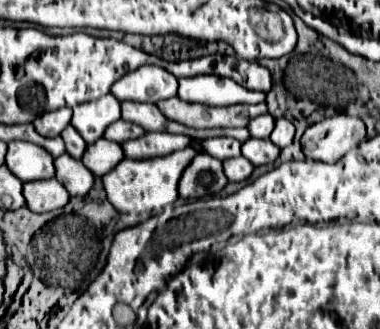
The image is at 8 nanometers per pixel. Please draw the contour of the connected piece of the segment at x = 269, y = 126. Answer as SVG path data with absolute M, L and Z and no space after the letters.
M263 114L263 116L257 116L249 122L249 132L253 138L269 138L269 134L273 132L275 128L275 118L271 114Z

